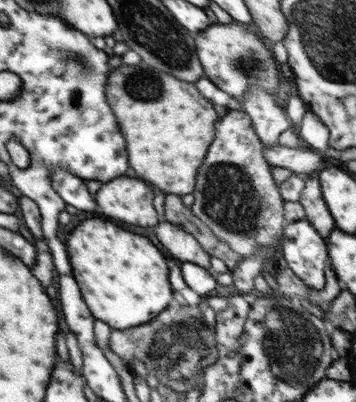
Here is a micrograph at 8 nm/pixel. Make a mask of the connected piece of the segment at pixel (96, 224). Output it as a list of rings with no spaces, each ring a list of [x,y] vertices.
[[[99,218],[83,220],[73,228],[73,232],[67,236],[67,256],[71,256],[71,272],[79,286],[83,302],[89,306],[89,312],[94,320],[105,322],[109,328],[125,330],[155,319],[161,314],[161,310],[171,300],[171,286],[167,282],[167,266],[163,264],[161,252],[149,242],[147,238],[125,232],[111,222],[103,222]]]

